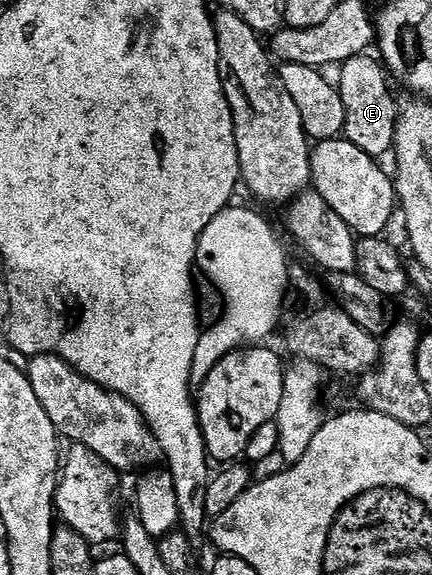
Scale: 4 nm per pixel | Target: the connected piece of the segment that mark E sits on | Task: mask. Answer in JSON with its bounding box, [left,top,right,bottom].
[339,54,399,158]

